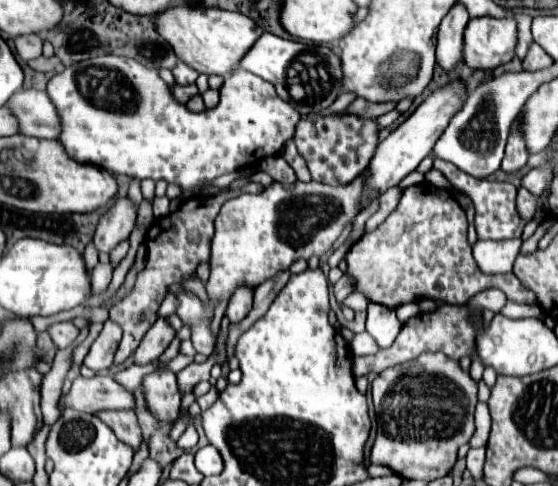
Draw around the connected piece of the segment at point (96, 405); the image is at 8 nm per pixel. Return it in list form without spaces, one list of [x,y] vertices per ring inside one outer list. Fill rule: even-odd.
[[[95,375],[91,379],[77,377],[71,385],[71,391],[61,397],[59,407],[71,405],[83,413],[101,413],[101,411],[135,411],[135,393],[125,389],[111,377]]]

